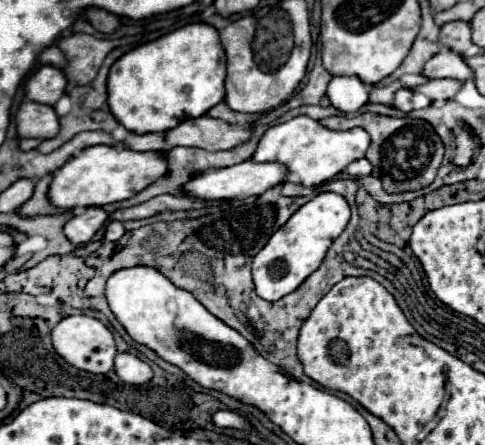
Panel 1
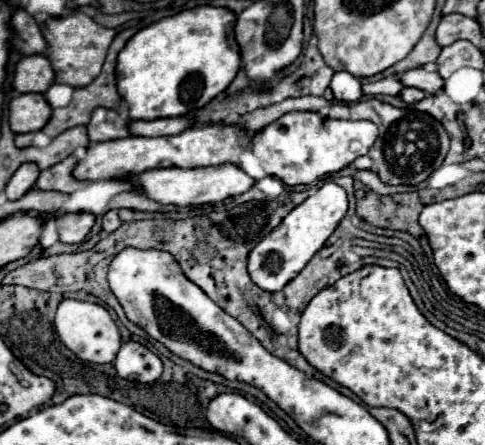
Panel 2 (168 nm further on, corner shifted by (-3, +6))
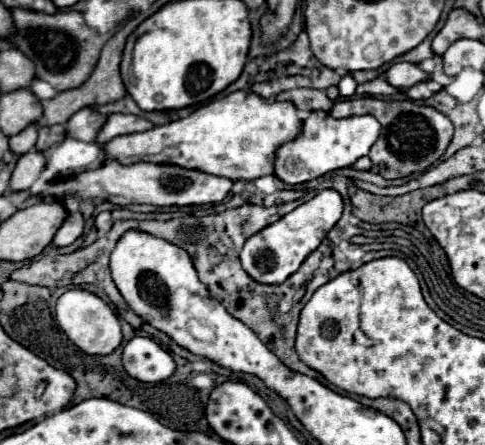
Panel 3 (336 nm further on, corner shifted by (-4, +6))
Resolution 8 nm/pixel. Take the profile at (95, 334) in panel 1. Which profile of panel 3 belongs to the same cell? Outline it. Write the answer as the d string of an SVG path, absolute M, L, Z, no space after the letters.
M73 288L61 294L57 300L57 322L69 340L87 354L111 354L123 340L121 324L111 306L89 290Z

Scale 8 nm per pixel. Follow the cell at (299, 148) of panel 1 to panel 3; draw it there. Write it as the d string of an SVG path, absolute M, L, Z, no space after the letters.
M317 110L311 112L303 122L299 136L277 150L275 158L275 176L287 184L301 184L313 178L319 178L327 172L353 166L361 156L367 156L371 146L377 142L381 124L375 116L351 116L337 120L329 112Z

